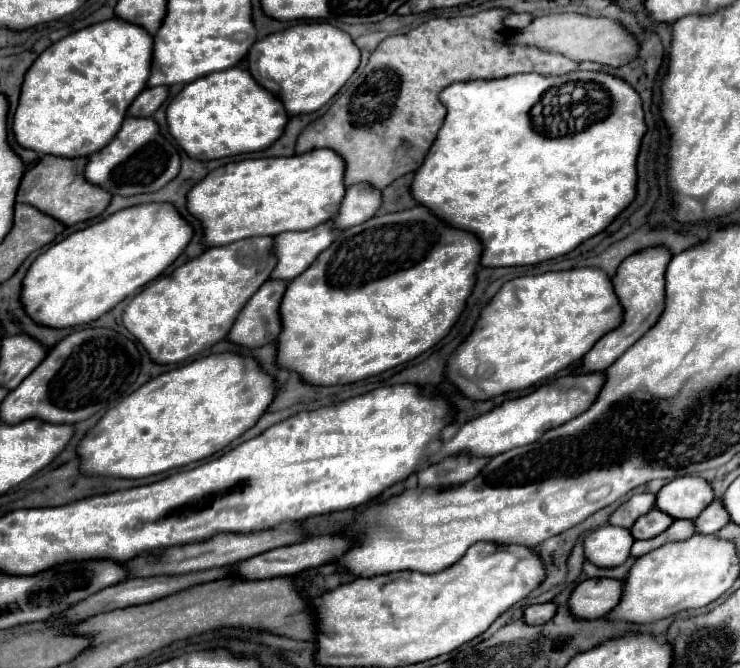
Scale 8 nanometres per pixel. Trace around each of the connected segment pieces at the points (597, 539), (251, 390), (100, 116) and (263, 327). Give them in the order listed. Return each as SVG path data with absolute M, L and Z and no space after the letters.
M602 526L584 540L584 550L590 562L612 568L628 560L634 542L636 540L632 540L632 532L628 528Z
M222 352L198 358L190 364L178 366L170 372L156 376L154 380L140 386L136 392L126 396L118 406L110 408L104 418L80 442L80 468L86 474L144 478L166 472L170 468L180 468L204 460L232 444L244 432L248 432L260 420L260 416L268 412L274 398L276 380L262 370L256 358L246 358L236 352Z
M110 18L68 34L46 48L26 72L12 130L24 148L64 158L90 156L120 130L132 100L146 88L152 34Z
M268 280L246 304L236 318L228 338L246 348L258 348L278 338L282 330L280 302L288 282Z

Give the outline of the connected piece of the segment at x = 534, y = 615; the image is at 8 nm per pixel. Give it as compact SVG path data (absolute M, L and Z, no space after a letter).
M546 602L546 604L534 604L534 606L528 606L524 610L524 620L528 624L544 624L548 622L552 616L556 614L556 604L554 602Z

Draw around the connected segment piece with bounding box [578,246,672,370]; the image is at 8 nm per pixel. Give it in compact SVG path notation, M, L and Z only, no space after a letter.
M650 246L640 252L630 254L622 264L618 266L612 284L614 292L620 298L620 304L624 306L624 322L610 334L602 336L594 348L584 356L584 362L578 370L606 370L616 362L632 344L636 344L648 328L652 328L658 318L664 312L664 298L666 298L666 286L664 286L664 272L668 268L668 262L672 260L672 252L666 246Z

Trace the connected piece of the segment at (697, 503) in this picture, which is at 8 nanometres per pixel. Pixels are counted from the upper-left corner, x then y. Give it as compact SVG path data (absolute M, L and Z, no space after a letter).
M684 476L668 482L656 494L656 508L672 518L696 518L714 500L712 486L700 476Z

